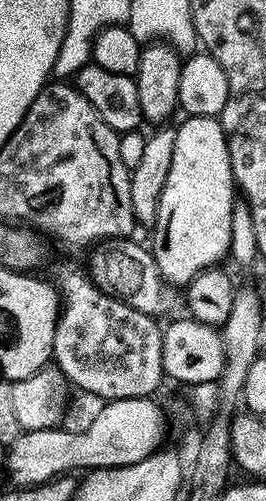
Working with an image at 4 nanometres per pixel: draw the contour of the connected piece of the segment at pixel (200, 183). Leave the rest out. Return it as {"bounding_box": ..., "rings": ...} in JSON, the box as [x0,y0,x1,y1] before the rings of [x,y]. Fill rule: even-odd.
{"bounding_box":[152,116,236,286],"rings":[[[186,116],[182,125],[176,128],[176,151],[172,154],[172,170],[168,170],[168,182],[164,182],[164,194],[160,194],[160,202],[158,203],[158,218],[152,225],[154,231],[154,244],[152,243],[152,251],[156,258],[156,266],[160,266],[160,274],[171,286],[189,285],[194,277],[198,276],[205,268],[215,267],[222,259],[227,259],[230,250],[230,239],[232,238],[232,212],[233,204],[236,201],[236,185],[234,183],[234,175],[230,169],[230,155],[228,154],[228,146],[226,145],[226,135],[222,129],[221,119],[213,116]]]}

